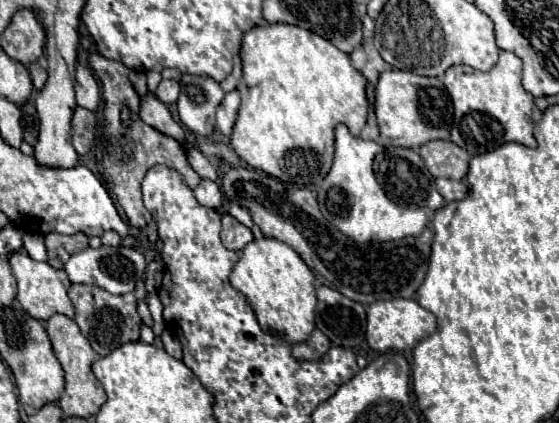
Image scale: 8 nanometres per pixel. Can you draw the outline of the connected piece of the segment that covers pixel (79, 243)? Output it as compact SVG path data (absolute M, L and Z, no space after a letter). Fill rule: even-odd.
M50 233L46 235L46 249L48 249L48 263L52 267L64 267L72 253L78 253L88 247L88 237L84 233L78 235L60 235Z

